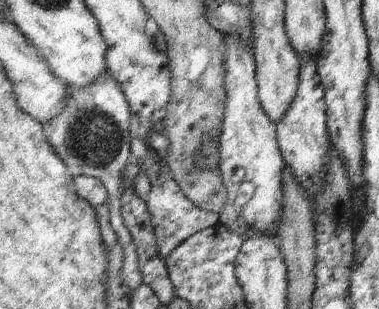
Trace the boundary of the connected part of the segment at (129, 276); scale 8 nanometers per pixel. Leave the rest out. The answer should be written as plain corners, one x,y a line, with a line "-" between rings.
104,73
98,80
94,80
92,84
89,84
84,89
77,89
73,88
69,91
69,94
71,95
71,99
69,100
69,104
67,105
67,108
64,112
61,113
60,116
57,116
54,120
52,120
48,125
43,125
44,127
47,127
47,132
49,133
49,142
51,143
51,146
55,149
55,152
62,158
62,161
65,161
65,164
69,167
70,173
81,173
81,175
84,176
92,176
93,178
97,178
98,181
101,182
101,184
105,187
105,192
107,193
107,201
109,204
109,224
111,225
111,228
114,229
114,233
117,237
118,243
121,245
121,248
123,249
123,265
122,265
122,277
121,280
123,281
123,284
126,284
128,287
130,287
131,290
134,288
138,288
140,285
142,285
142,276
141,272
138,269
137,266
137,252
133,245
133,240
130,237
129,230
126,229
126,225
124,224
124,219
121,217
121,201
122,201
122,195
125,193
125,188
127,185
123,182
125,179
125,175
123,174
123,169
126,167
126,164
129,163
130,160
136,159
132,153
130,153
130,139
134,139
135,137
130,137
130,116
132,115
130,113
129,103
126,101
125,94
122,93
122,90
120,89
120,86
118,85
117,81
114,81
114,78
110,76
108,73

